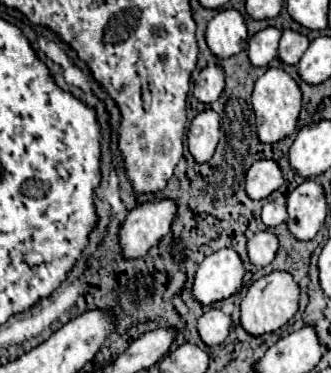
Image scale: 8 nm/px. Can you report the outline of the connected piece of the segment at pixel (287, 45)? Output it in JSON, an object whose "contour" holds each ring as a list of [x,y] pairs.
{"contour":[[[285,29],[281,43],[279,43],[279,59],[287,65],[297,65],[299,59],[303,57],[303,53],[309,47],[309,37],[301,35],[299,31],[291,31]]]}

